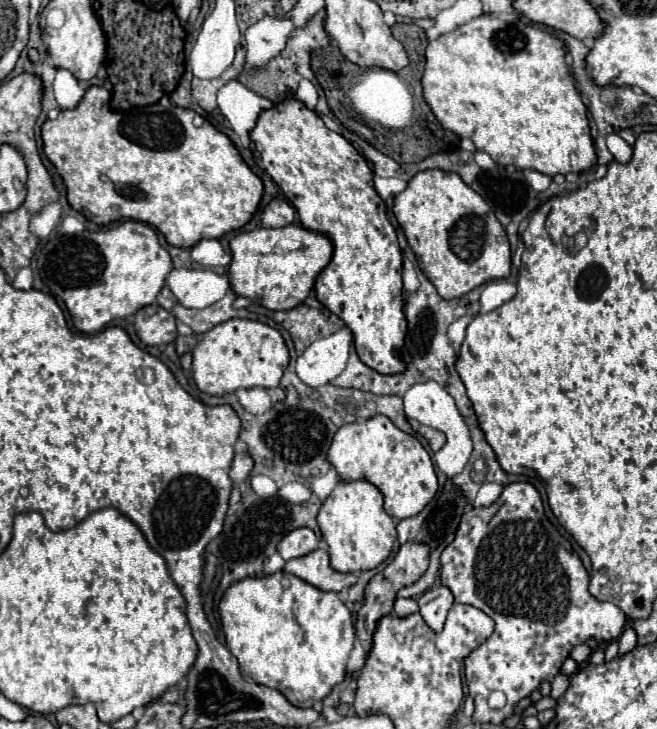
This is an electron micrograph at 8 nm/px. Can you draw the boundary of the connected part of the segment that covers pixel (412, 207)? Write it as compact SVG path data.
M439 169L416 173L408 187L396 195L394 215L404 229L404 235L418 259L422 273L432 281L444 299L462 297L486 281L506 279L510 275L510 241L504 227L496 219L492 207L476 191L472 191L458 173L446 173Z

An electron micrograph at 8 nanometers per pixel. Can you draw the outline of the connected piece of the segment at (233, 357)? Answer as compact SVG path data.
M234 319L216 325L210 333L200 337L192 355L194 381L200 391L210 395L224 395L250 387L278 387L280 377L288 367L288 347L280 331L252 319Z

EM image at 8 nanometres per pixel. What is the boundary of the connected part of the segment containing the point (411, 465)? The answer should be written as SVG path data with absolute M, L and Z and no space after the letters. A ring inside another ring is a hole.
M384 415L342 425L328 449L328 461L344 481L366 479L376 485L384 495L386 513L398 521L418 515L438 491L438 477L428 451Z

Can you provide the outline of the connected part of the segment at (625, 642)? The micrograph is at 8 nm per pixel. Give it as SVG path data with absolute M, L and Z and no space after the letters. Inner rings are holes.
M626 629L626 631L620 635L618 645L620 645L618 655L620 655L620 657L624 657L626 653L630 653L630 651L636 647L636 633L634 633L632 629Z

